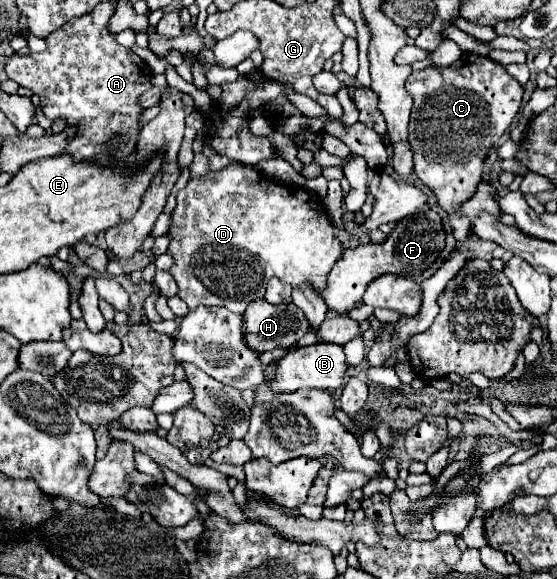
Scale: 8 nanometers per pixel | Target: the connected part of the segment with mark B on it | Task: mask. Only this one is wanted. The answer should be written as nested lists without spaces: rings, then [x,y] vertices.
[[[319,342],[313,346],[305,346],[305,348],[287,352],[279,360],[277,376],[271,384],[271,388],[275,388],[275,392],[295,392],[299,388],[327,388],[329,392],[333,392],[337,388],[343,388],[347,370],[349,370],[349,362],[345,358],[343,346]]]

